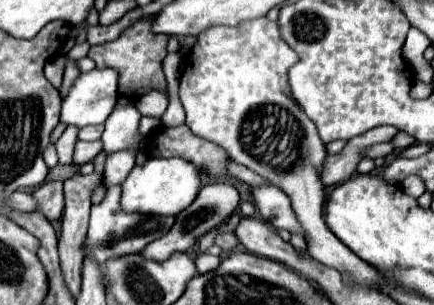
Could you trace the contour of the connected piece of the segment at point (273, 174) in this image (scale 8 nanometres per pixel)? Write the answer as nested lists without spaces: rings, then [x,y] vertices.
[[[260,17],[246,21],[238,27],[210,27],[204,33],[200,33],[196,45],[192,47],[192,53],[186,57],[184,73],[180,77],[180,101],[186,109],[186,125],[196,137],[208,139],[216,145],[220,145],[232,161],[252,169],[260,177],[264,177],[270,185],[280,187],[292,201],[292,209],[296,211],[296,217],[300,219],[300,225],[306,233],[306,253],[324,263],[326,267],[332,267],[340,273],[348,273],[358,285],[376,287],[380,289],[380,281],[384,275],[380,275],[372,265],[364,263],[360,257],[356,257],[326,225],[324,221],[324,201],[326,191],[324,183],[320,183],[320,167],[326,159],[326,147],[316,131],[316,125],[308,115],[304,115],[304,109],[292,99],[290,87],[288,87],[288,69],[298,61],[298,55],[288,49],[288,45],[280,39],[280,31],[274,21]]]

